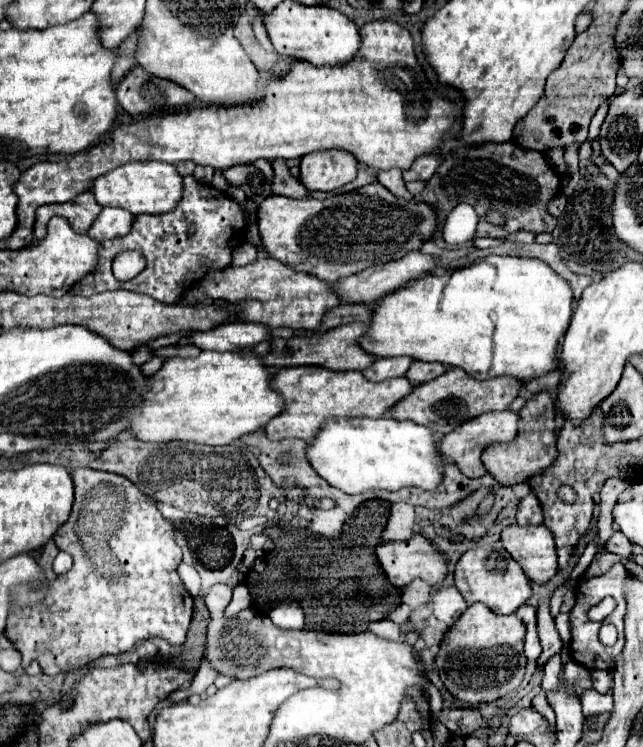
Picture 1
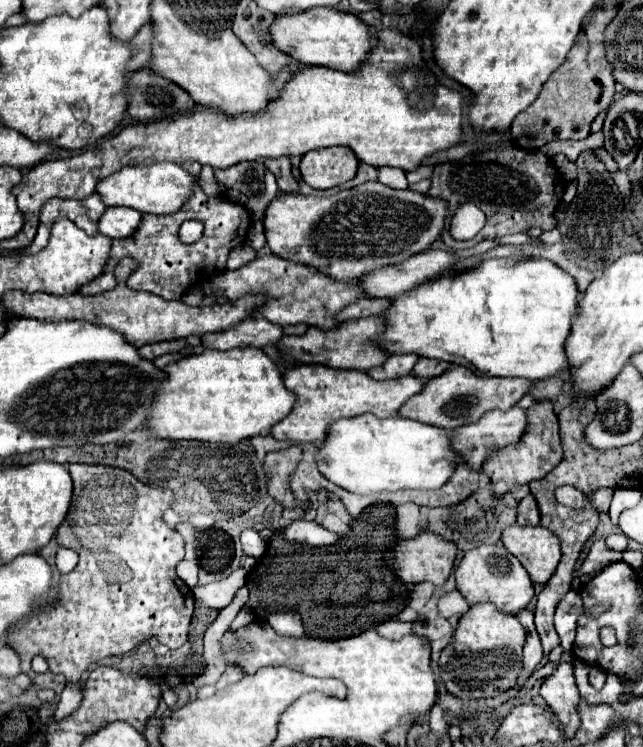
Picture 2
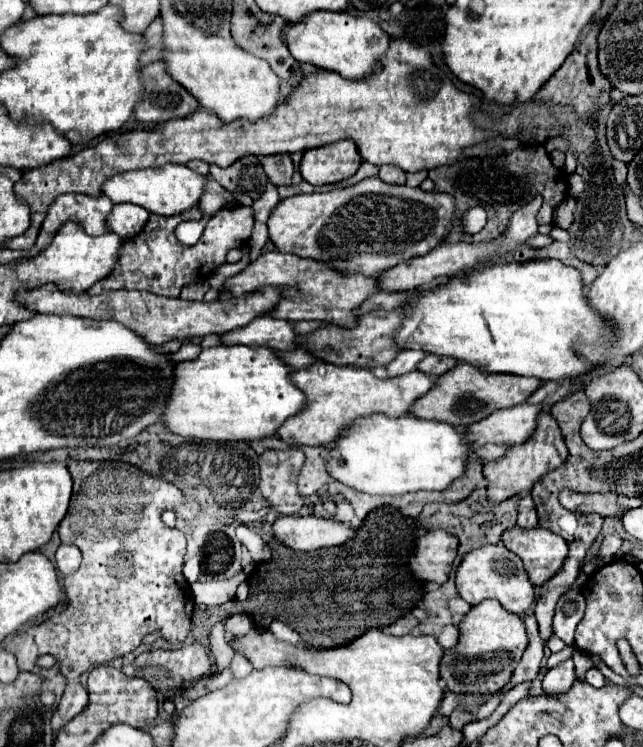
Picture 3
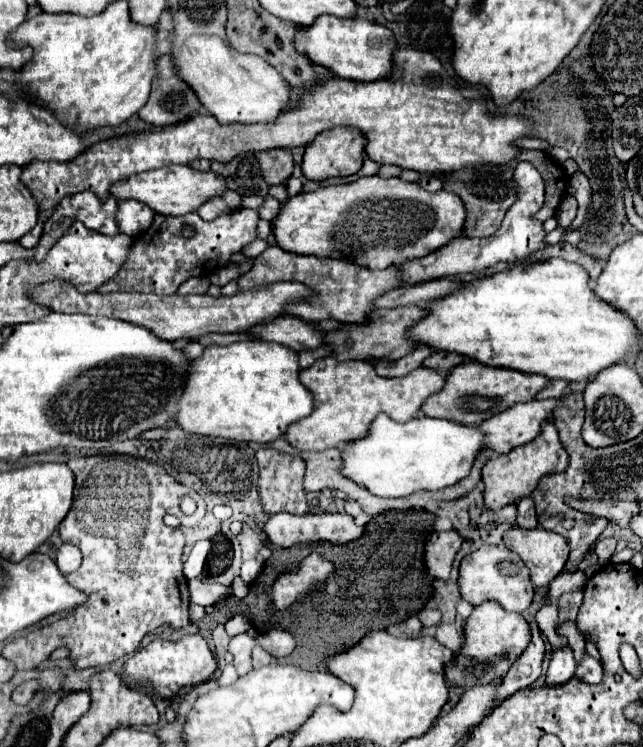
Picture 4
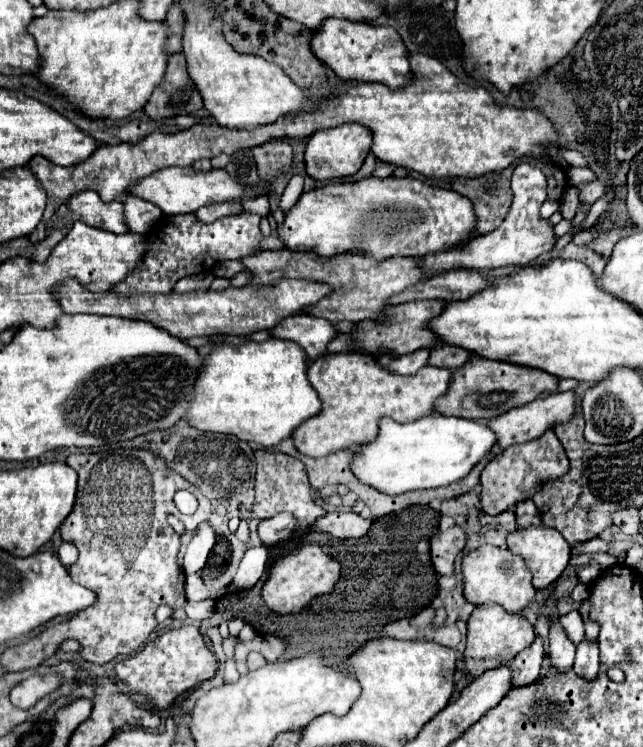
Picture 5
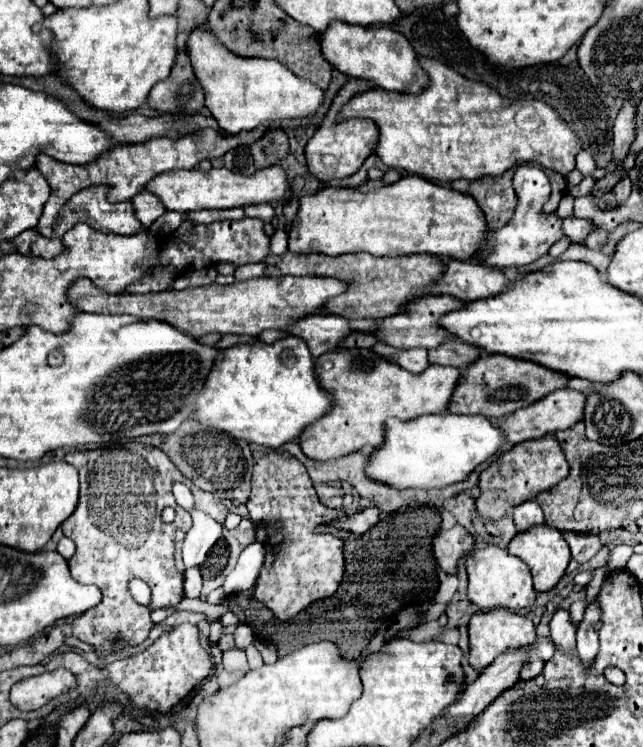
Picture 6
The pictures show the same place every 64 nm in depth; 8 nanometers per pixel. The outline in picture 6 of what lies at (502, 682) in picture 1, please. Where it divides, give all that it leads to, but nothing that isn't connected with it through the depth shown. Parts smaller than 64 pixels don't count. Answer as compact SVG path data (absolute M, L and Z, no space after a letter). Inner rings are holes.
M500 608L486 610L486 612L476 612L470 618L468 632L470 632L470 658L468 658L468 662L478 672L484 670L486 666L490 666L500 654L522 648L522 646L528 646L536 640L536 630L534 630L532 620L528 620L526 616L520 616L516 612L500 610Z

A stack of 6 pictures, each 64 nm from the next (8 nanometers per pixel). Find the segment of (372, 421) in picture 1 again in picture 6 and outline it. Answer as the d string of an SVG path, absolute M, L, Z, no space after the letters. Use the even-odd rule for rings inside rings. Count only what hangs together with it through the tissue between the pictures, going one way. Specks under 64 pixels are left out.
M450 412L428 414L410 422L388 418L384 436L384 442L368 456L364 474L370 480L396 490L430 490L462 482L478 464L488 460L506 444L504 432L500 432L500 428L496 428L488 418Z

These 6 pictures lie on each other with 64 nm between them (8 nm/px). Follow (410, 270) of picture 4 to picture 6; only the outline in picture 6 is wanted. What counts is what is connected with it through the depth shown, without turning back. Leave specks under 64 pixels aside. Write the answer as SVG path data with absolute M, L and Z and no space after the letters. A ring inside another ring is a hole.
M520 164L514 172L514 192L518 196L518 204L514 208L512 218L506 226L492 232L492 244L480 252L476 258L480 264L490 268L508 268L508 266L526 266L536 258L548 254L550 246L558 242L562 234L562 220L556 214L544 214L542 206L550 198L550 180L542 168L532 164Z

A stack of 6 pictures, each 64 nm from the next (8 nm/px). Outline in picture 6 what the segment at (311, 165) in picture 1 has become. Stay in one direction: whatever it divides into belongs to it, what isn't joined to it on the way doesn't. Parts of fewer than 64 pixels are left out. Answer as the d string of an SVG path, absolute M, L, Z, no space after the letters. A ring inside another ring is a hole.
M348 80L348 84L338 92L338 96L332 102L330 112L326 114L326 118L322 120L320 128L314 132L314 136L308 140L306 144L306 164L308 170L318 178L318 180L332 180L332 178L346 178L352 176L362 162L372 154L372 150L376 148L378 142L378 128L376 124L372 124L372 120L360 120L360 118L350 118L346 122L334 122L338 110L342 108L342 104L352 98L356 92L364 92L370 88L370 82L362 82L362 80Z

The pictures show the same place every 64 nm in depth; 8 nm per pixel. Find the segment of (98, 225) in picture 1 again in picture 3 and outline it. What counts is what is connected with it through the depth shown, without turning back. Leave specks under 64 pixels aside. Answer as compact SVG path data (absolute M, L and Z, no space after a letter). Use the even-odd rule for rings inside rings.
M114 204L112 212L108 214L106 224L110 232L126 240L128 236L136 236L136 232L144 228L146 220L148 220L148 212L144 208L134 206L134 204Z

